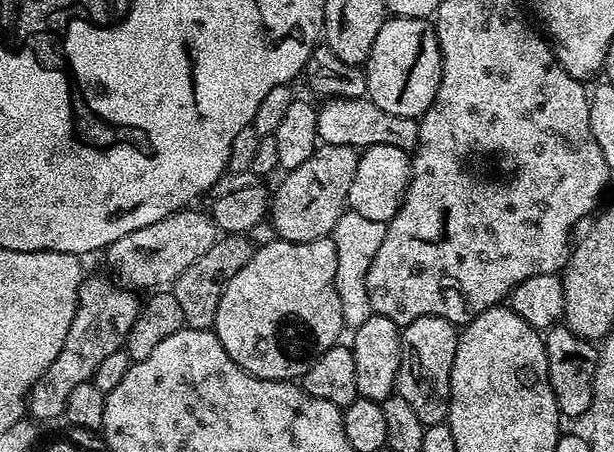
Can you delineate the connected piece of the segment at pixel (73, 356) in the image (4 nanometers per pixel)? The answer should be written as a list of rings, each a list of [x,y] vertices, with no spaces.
[[[101,275],[82,278],[81,293],[77,296],[75,317],[71,329],[67,329],[67,338],[63,340],[63,349],[59,357],[47,365],[47,369],[37,378],[37,383],[27,396],[27,411],[34,420],[58,419],[65,414],[67,397],[78,385],[90,382],[99,369],[99,365],[109,354],[122,350],[131,325],[139,310],[139,299],[132,290],[126,289],[120,282],[112,283]]]

